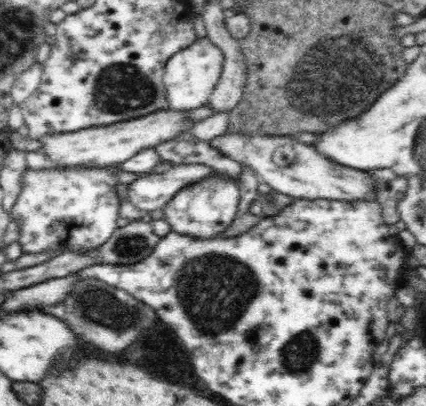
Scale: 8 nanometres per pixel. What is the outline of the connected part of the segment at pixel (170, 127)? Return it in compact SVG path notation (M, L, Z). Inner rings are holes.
M169 107L146 114L142 118L132 118L124 122L110 125L93 126L67 133L48 133L38 139L42 147L37 150L56 162L58 166L101 166L107 167L126 162L140 150L157 147L159 144L173 139L176 135L188 131L194 123L188 121L187 112L178 112Z

